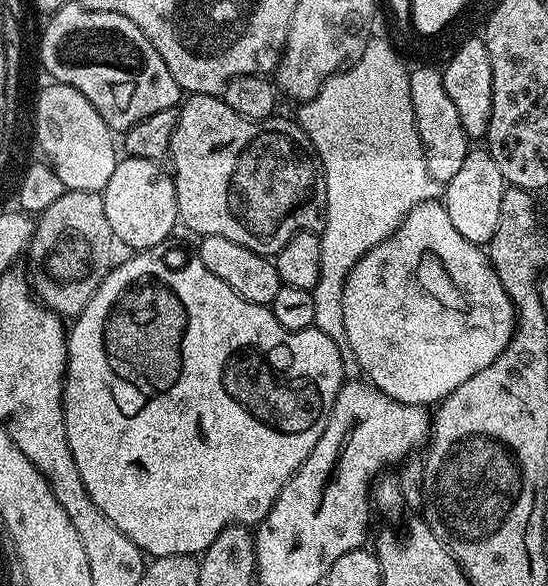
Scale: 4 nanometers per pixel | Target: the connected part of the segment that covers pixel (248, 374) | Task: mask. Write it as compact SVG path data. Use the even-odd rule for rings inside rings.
M163 246L140 249L129 254L132 256L125 263L117 262L102 281L102 285L98 285L94 297L90 297L86 309L82 309L82 313L75 316L73 323L76 324L73 327L71 324L70 330L67 332L68 369L64 376L64 420L66 421L66 437L70 441L70 453L74 453L74 465L78 465L78 473L82 473L82 485L86 485L86 493L90 493L94 505L98 505L98 509L102 509L102 513L106 513L106 517L110 517L110 521L114 521L114 525L118 525L118 529L122 529L122 533L126 533L126 537L130 537L130 541L134 541L134 545L138 545L145 556L199 556L228 526L232 524L258 525L267 517L278 493L282 493L286 481L290 481L290 477L306 461L306 457L310 457L314 445L318 445L318 437L322 437L322 433L326 429L330 409L338 397L340 386L346 381L346 376L342 357L338 357L338 345L334 345L334 341L330 341L330 337L326 337L326 333L322 333L314 325L301 331L282 329L282 325L278 325L278 321L274 318L271 306L263 307L254 301L246 301L246 297L234 293L234 289L230 289L230 285L226 285L226 281L214 277L214 273L210 273L210 269L206 269L206 265L202 265L199 254L187 255L186 252L179 251L176 247L170 248L169 251L164 250Z

